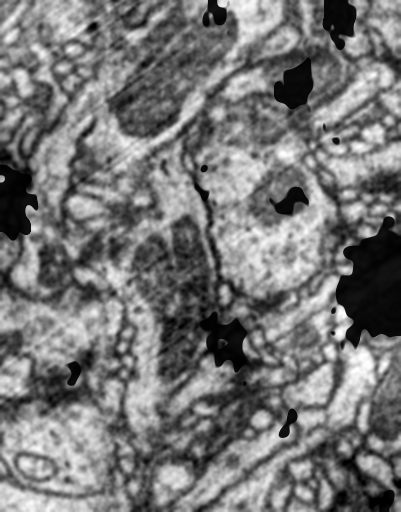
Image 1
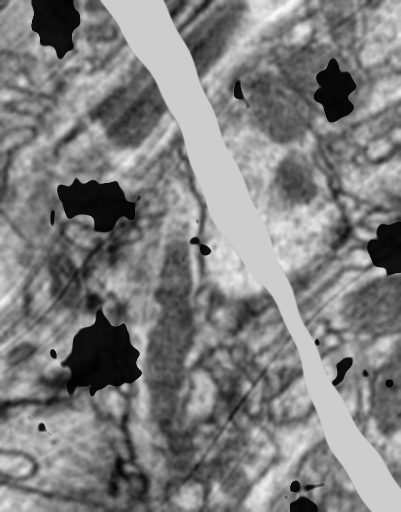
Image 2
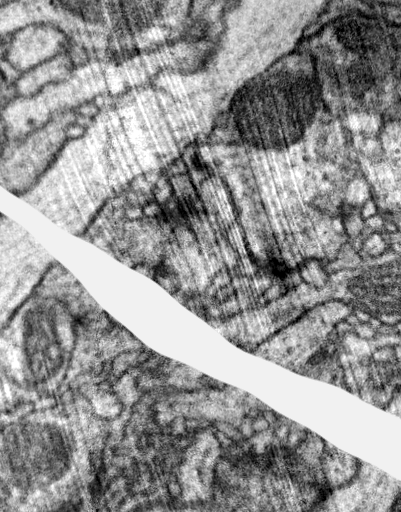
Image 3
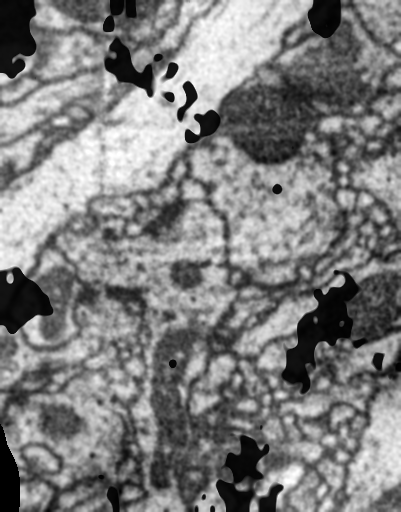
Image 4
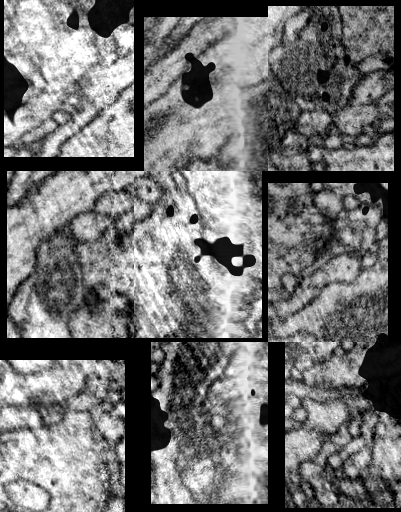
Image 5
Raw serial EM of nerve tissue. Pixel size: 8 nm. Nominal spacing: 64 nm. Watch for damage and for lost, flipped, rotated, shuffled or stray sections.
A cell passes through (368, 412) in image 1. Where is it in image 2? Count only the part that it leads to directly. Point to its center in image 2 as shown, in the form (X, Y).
(366, 389)

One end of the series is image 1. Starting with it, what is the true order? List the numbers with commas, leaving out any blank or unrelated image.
1, 2, 5, 4, 3

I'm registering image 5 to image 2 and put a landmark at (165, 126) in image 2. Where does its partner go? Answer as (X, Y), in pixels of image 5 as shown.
(183, 139)

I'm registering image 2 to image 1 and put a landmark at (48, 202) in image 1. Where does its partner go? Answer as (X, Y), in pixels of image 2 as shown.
(36, 209)

